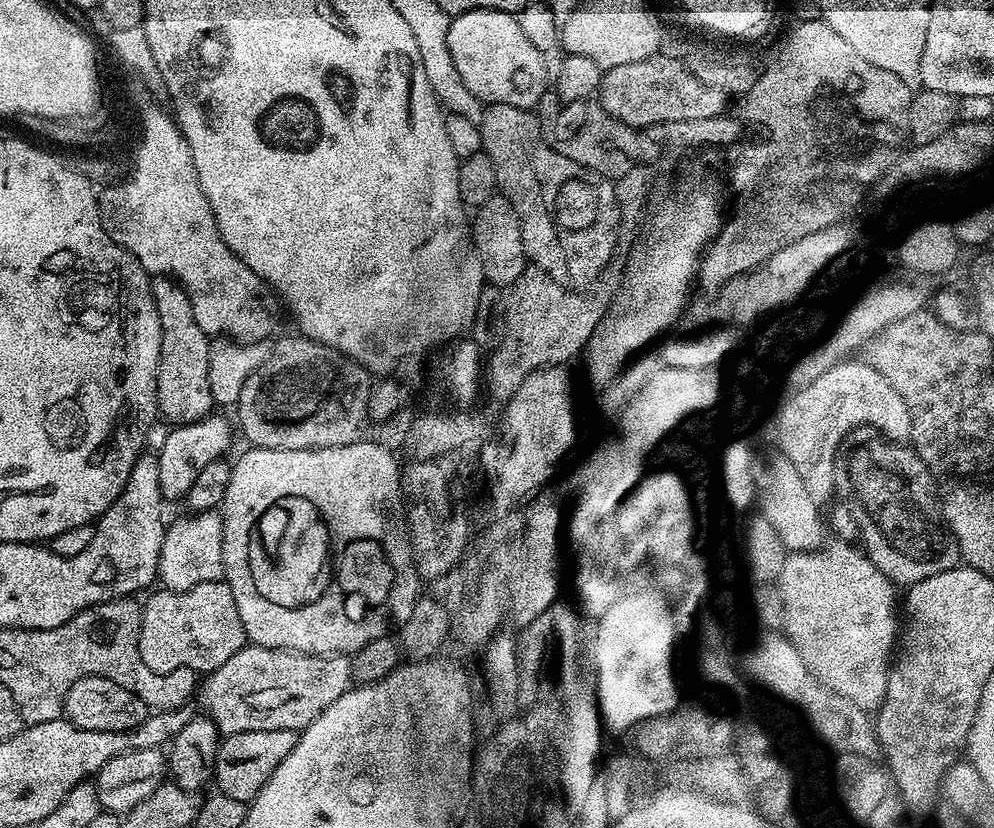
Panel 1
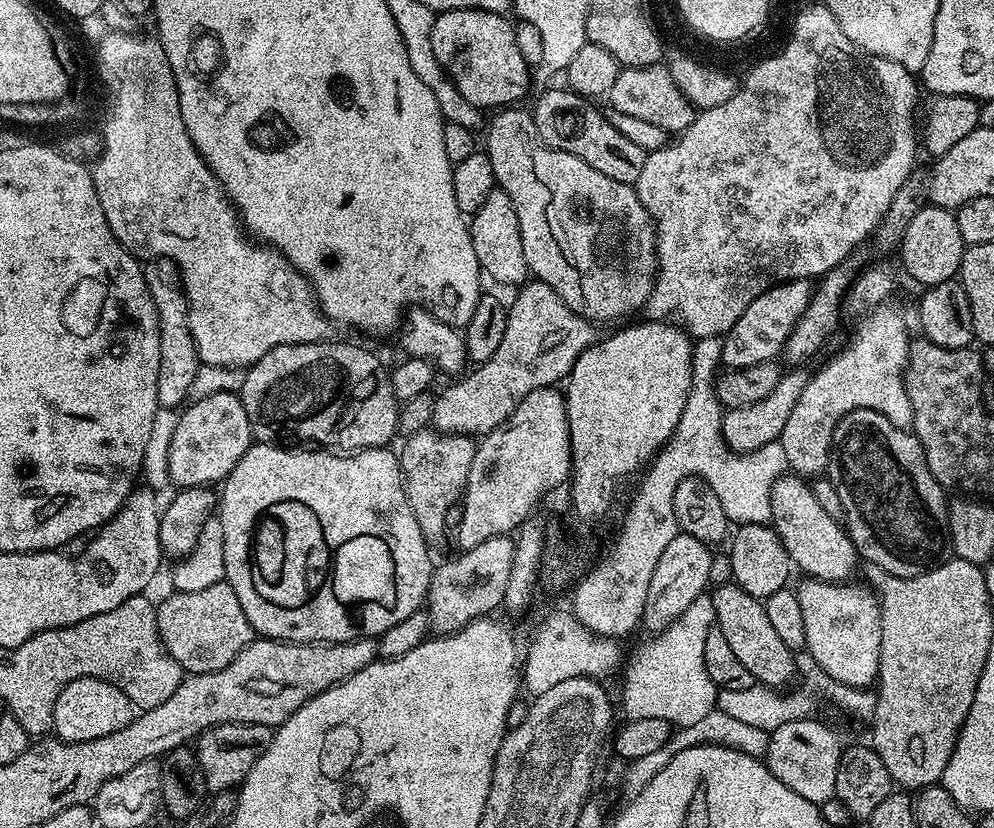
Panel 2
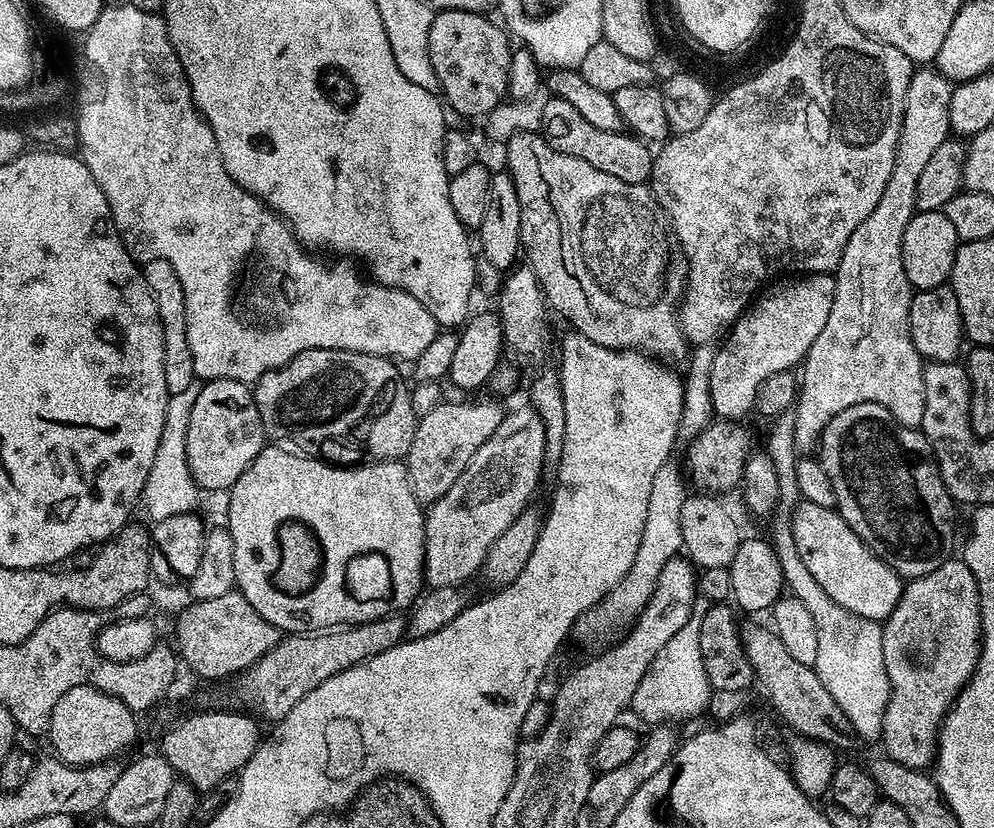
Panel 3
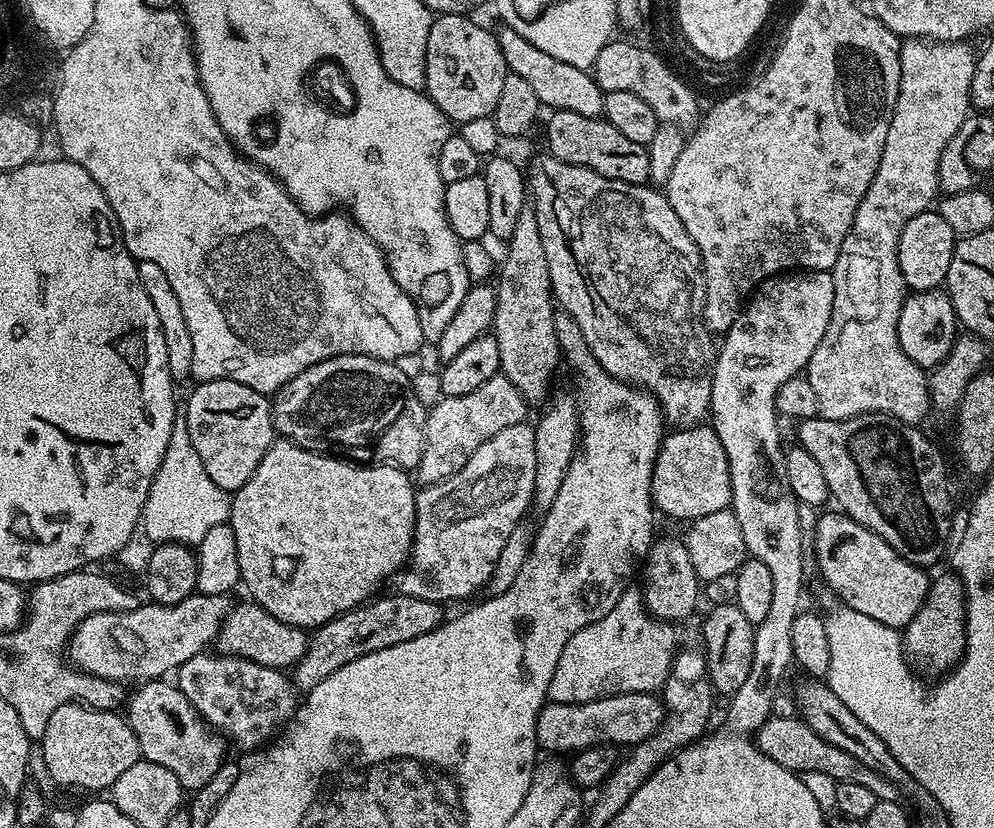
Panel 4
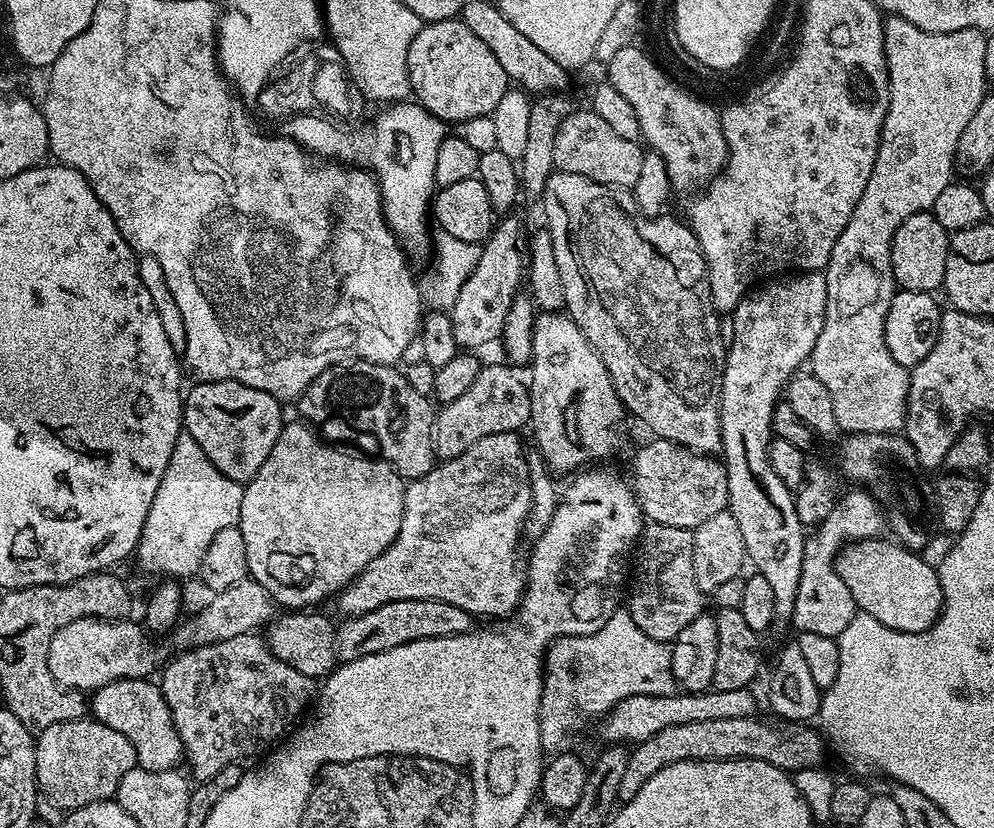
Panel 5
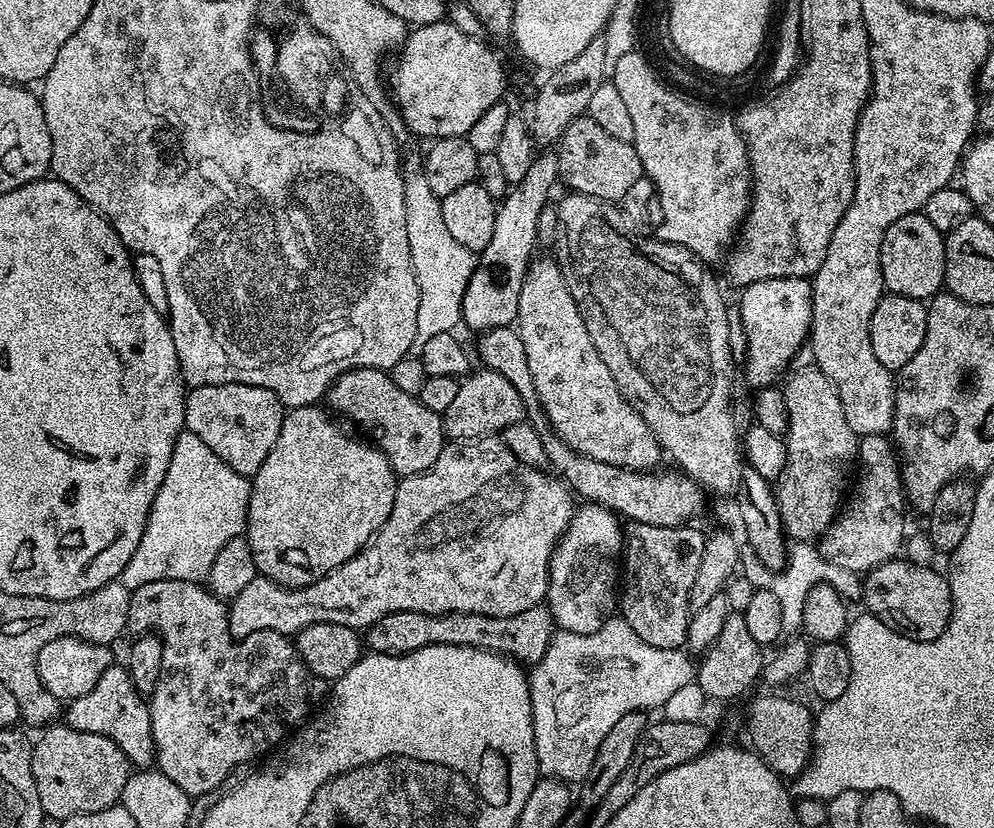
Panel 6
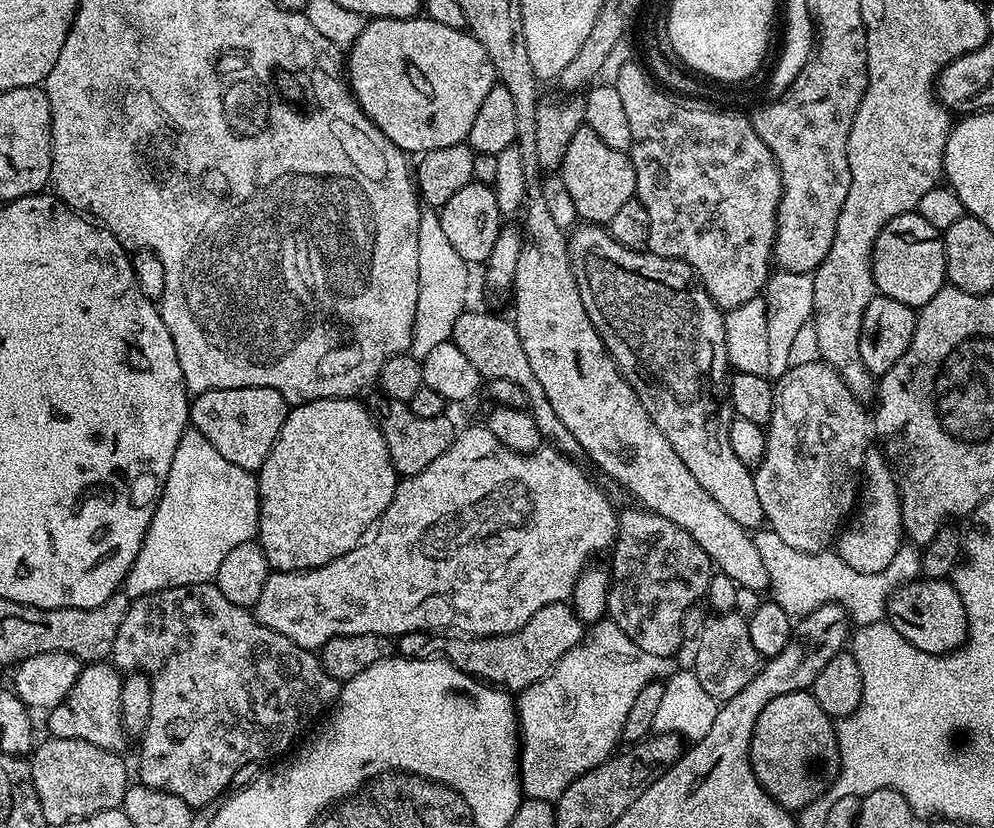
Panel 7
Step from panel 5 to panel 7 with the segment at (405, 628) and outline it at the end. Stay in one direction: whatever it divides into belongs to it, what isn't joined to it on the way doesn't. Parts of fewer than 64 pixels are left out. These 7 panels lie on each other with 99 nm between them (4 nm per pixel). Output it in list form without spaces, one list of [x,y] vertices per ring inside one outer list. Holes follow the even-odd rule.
[[[571,603],[542,606],[526,626],[505,636],[465,636],[408,632],[399,637],[399,655],[410,660],[448,660],[468,676],[475,676],[509,693],[519,694],[534,682],[546,678],[550,670],[571,648],[578,646],[586,635],[585,621],[580,619]]]

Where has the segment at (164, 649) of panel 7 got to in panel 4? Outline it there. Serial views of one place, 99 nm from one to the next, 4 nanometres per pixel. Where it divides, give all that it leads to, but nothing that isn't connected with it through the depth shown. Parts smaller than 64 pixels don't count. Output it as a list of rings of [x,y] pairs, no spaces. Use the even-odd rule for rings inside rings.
[[[201,654],[190,658],[174,673],[174,683],[186,694],[190,706],[217,733],[233,740],[243,750],[267,745],[292,719],[298,707],[298,689],[278,668],[258,666],[246,658],[223,654]]]

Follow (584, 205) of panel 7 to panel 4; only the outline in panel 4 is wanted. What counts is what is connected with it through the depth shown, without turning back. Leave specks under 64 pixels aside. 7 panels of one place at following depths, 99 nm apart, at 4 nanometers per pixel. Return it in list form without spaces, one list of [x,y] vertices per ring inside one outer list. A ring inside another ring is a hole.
[[[574,110],[553,111],[548,120],[547,151],[554,158],[567,164],[582,166],[602,174],[602,178],[621,180],[627,184],[649,183],[650,158],[647,147],[631,138],[626,138],[610,122],[599,116],[586,118],[583,114],[574,114]]]

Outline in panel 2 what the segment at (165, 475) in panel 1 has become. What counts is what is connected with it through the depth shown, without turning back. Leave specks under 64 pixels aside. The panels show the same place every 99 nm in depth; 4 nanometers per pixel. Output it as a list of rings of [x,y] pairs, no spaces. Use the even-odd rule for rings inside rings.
[[[219,392],[201,400],[192,400],[184,410],[175,421],[174,438],[170,438],[168,479],[180,490],[219,485],[230,470],[238,466],[238,458],[242,458],[254,443],[246,406],[242,406],[237,393]]]

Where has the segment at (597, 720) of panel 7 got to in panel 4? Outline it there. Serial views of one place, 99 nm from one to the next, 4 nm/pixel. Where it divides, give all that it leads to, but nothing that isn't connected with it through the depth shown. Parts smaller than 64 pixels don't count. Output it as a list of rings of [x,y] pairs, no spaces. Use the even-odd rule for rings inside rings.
[[[639,587],[625,588],[618,602],[614,602],[610,614],[598,618],[598,622],[590,622],[590,626],[582,626],[582,630],[575,632],[566,646],[562,646],[558,666],[554,666],[554,678],[550,678],[548,700],[554,704],[585,704],[588,700],[599,700],[602,696],[618,692],[659,693],[678,651],[676,628],[675,623],[655,619],[648,612]]]

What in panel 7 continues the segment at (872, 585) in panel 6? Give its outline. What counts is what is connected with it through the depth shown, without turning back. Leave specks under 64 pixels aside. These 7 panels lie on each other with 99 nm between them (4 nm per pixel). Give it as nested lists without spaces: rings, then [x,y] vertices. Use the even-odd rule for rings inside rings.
[[[917,578],[901,585],[888,600],[886,620],[898,630],[901,640],[935,656],[947,656],[963,648],[968,638],[966,606],[962,606],[958,590],[948,580]]]

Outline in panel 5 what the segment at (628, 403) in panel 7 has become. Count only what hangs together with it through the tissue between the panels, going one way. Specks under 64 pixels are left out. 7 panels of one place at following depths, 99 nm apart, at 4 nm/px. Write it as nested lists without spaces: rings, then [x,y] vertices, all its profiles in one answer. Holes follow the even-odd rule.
[[[563,311],[540,312],[534,326],[532,343],[532,380],[528,384],[530,398],[530,429],[536,439],[535,451],[552,469],[553,473],[575,473],[593,462],[600,462],[604,455],[616,444],[620,436],[620,423],[626,417],[626,409],[614,390],[614,382],[598,354],[590,346],[586,334]]]

